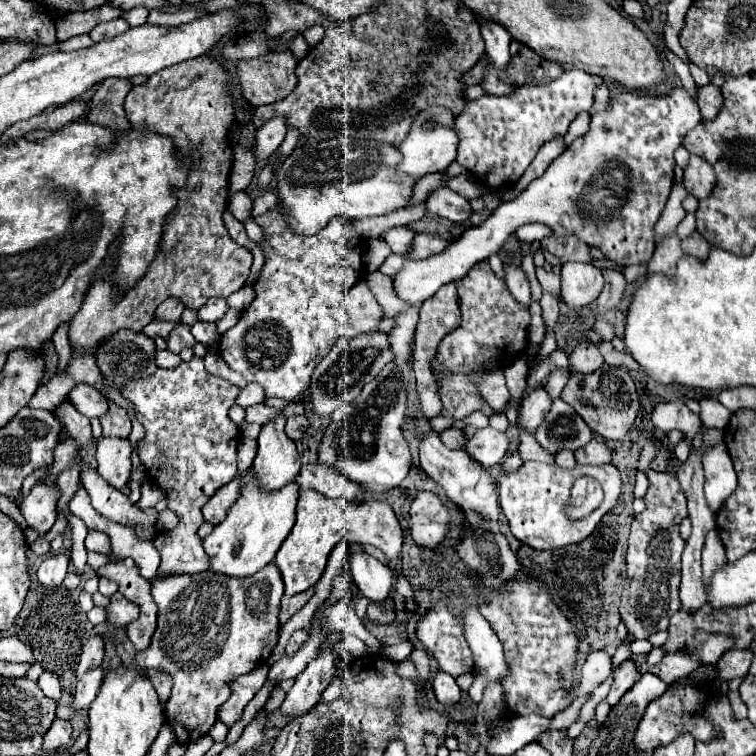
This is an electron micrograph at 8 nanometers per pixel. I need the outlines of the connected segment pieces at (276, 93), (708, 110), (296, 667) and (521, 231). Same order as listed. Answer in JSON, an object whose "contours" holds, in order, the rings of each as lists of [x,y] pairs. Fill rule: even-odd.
{"contours":[[[[293,51],[267,53],[255,59],[237,61],[239,87],[251,107],[285,99],[297,85],[297,57]]],[[[705,85],[705,87],[701,87],[697,103],[699,103],[699,109],[703,113],[703,119],[715,117],[719,107],[721,107],[721,89],[717,85]]],[[[315,633],[315,635],[311,635],[309,641],[307,641],[307,645],[303,645],[293,657],[283,657],[275,665],[271,665],[267,681],[273,681],[275,687],[279,687],[281,681],[295,679],[297,673],[301,673],[307,667],[307,663],[315,657],[315,653],[319,651],[319,645],[325,641],[325,637],[327,637],[327,633]]],[[[529,223],[529,225],[523,225],[523,227],[519,227],[519,229],[515,231],[515,237],[517,237],[519,241],[531,241],[531,243],[541,241],[541,239],[547,237],[547,235],[553,235],[553,233],[551,233],[551,229],[549,229],[547,225],[543,225],[543,223]]]]}

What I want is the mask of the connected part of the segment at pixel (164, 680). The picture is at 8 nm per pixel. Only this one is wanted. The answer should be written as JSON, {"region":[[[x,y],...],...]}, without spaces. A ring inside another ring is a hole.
{"region":[[[153,669],[147,671],[147,677],[151,679],[151,683],[153,683],[159,699],[165,701],[165,699],[169,697],[169,693],[171,693],[171,677],[167,677],[167,675],[163,675],[163,673],[155,673]]]}

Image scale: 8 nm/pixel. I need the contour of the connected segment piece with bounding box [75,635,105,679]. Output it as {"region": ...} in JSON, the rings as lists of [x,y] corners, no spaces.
{"region":[[[97,635],[91,637],[83,647],[83,653],[79,655],[79,663],[75,667],[75,677],[79,679],[83,673],[99,667],[103,661],[103,653],[105,653],[105,645],[103,645],[101,637],[97,637]]]}

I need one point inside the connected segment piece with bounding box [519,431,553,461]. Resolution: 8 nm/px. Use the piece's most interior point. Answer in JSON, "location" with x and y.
{"location":[530,449]}

